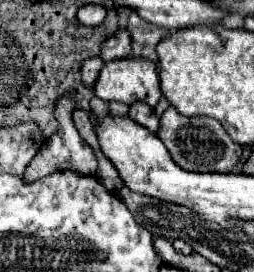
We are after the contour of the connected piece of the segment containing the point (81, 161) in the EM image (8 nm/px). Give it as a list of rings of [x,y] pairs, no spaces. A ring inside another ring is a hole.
[[[64,94],[62,98],[58,98],[56,110],[54,110],[54,116],[58,120],[58,130],[56,130],[56,134],[52,134],[52,138],[44,144],[44,148],[38,152],[38,156],[26,168],[26,172],[22,176],[22,180],[26,184],[36,182],[36,180],[40,180],[40,178],[44,178],[48,174],[58,172],[58,170],[74,170],[74,172],[84,174],[84,176],[92,176],[96,172],[96,156],[94,156],[94,150],[80,138],[78,130],[74,128],[74,122],[72,122],[72,110],[74,108],[76,108],[74,96]]]

